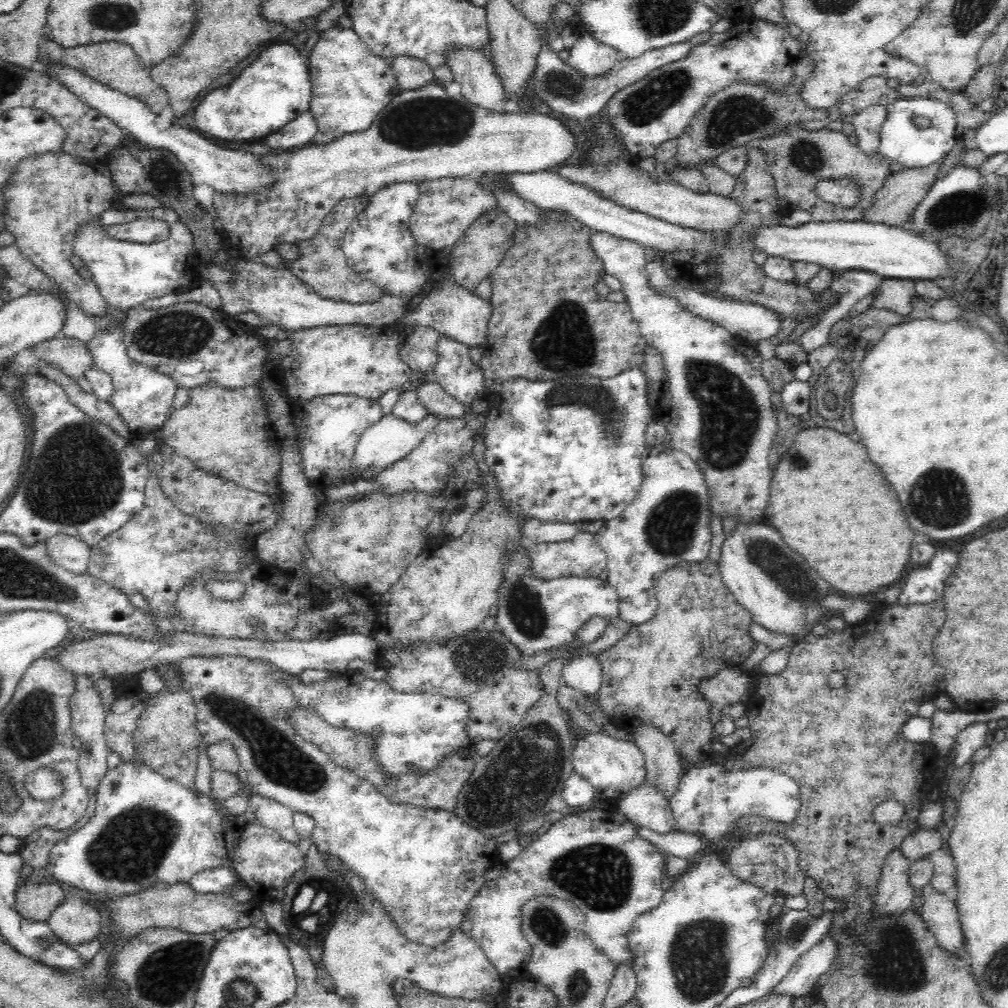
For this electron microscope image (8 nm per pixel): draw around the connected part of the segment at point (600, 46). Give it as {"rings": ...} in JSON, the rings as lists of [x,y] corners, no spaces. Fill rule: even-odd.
{"rings":[[[586,33],[580,34],[578,40],[569,48],[567,63],[585,77],[599,77],[600,74],[607,73],[621,57],[616,49]]]}

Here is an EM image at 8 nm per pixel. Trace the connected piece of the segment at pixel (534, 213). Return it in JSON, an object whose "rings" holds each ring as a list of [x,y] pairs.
{"rings":[[[496,186],[494,194],[498,200],[498,209],[514,221],[516,226],[537,226],[538,220],[541,219],[542,211],[534,204],[523,200],[516,193],[503,190],[501,186]]]}

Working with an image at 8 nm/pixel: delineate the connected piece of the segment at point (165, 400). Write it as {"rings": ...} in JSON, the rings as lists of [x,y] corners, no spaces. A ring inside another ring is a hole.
{"rings":[[[117,330],[106,331],[102,336],[89,340],[86,345],[95,362],[94,366],[111,376],[114,394],[111,396],[110,403],[120,414],[132,434],[148,435],[150,432],[160,429],[166,422],[165,419],[168,415],[166,412],[180,387],[179,384],[172,377],[130,359]]]}

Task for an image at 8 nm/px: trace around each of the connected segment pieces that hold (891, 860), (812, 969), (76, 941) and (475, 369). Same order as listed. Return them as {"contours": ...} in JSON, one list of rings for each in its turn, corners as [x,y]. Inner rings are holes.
{"contours":[[[[900,849],[893,850],[884,859],[874,898],[876,916],[901,915],[910,909],[914,888],[908,880],[911,862]]],[[[827,933],[816,945],[810,947],[810,950],[800,955],[774,991],[778,994],[789,994],[794,998],[808,996],[821,974],[829,971],[836,953],[837,943],[832,935]]],[[[69,896],[54,910],[47,923],[66,945],[82,945],[97,938],[102,930],[100,911],[84,898]]],[[[441,335],[438,339],[438,362],[433,372],[436,374],[436,382],[458,402],[469,406],[474,398],[484,397],[484,375],[479,363],[474,363],[468,355],[470,347],[464,343],[452,340],[447,335]]]]}

